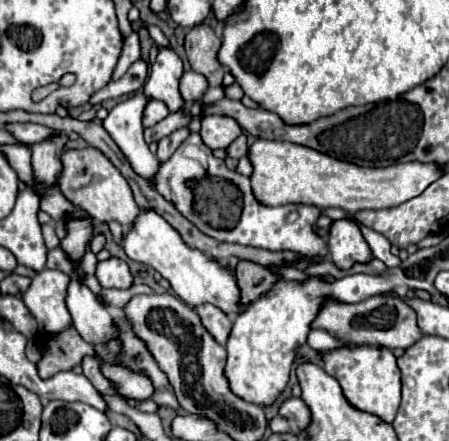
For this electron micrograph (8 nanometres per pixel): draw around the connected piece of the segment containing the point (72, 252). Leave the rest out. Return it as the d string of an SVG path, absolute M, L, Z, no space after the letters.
M82 218L82 220L68 220L66 224L66 238L62 238L62 250L72 258L80 260L84 256L84 248L92 238L92 220Z

